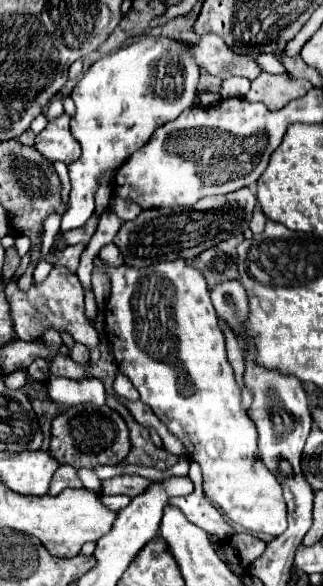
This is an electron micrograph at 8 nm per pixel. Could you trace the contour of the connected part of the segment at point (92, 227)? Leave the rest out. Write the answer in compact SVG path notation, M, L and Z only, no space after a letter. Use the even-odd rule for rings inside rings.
M94 212L92 216L90 216L90 220L82 226L82 228L78 228L78 230L72 230L72 232L60 232L60 236L64 238L64 242L66 242L66 246L72 246L72 244L78 244L78 242L88 242L90 238L92 238L92 234L96 232L96 226L98 226L98 212Z

